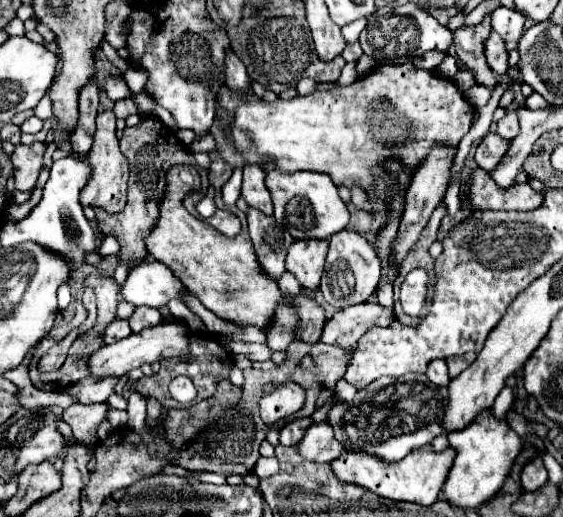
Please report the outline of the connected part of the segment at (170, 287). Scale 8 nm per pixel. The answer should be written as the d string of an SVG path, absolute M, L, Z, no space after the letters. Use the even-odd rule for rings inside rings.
M148 259L138 265L138 269L132 269L126 277L126 283L122 287L122 295L132 305L148 305L162 309L168 305L170 299L182 299L184 293L182 281L170 271L168 265Z

